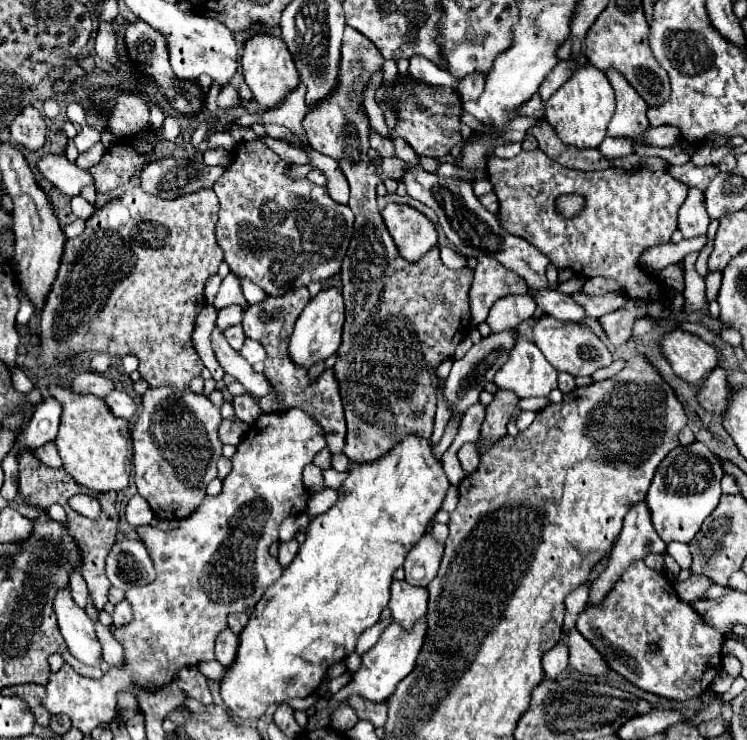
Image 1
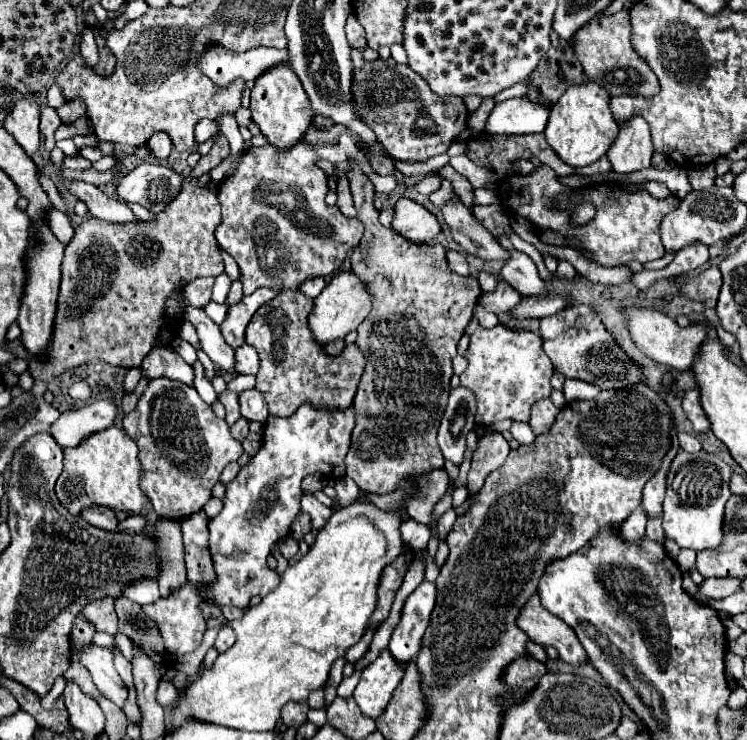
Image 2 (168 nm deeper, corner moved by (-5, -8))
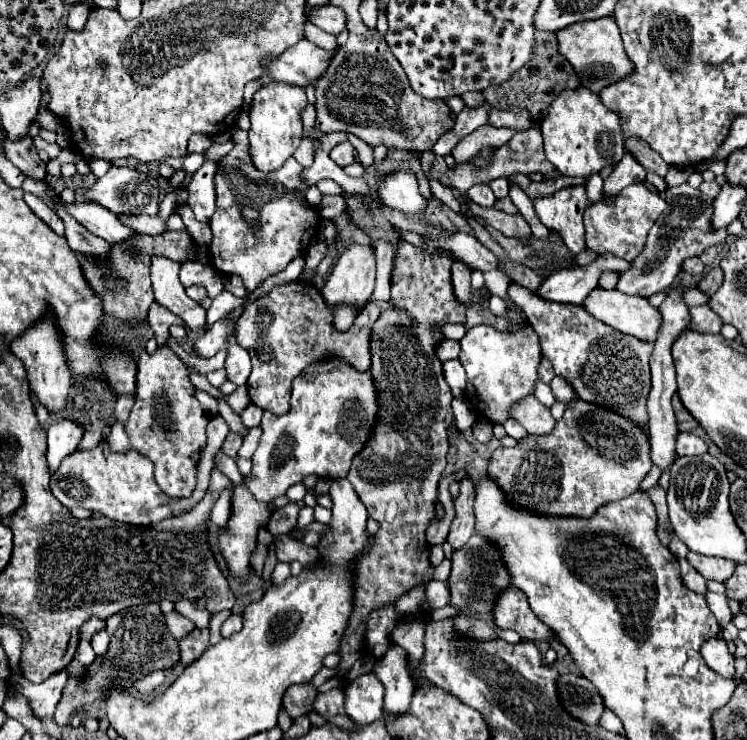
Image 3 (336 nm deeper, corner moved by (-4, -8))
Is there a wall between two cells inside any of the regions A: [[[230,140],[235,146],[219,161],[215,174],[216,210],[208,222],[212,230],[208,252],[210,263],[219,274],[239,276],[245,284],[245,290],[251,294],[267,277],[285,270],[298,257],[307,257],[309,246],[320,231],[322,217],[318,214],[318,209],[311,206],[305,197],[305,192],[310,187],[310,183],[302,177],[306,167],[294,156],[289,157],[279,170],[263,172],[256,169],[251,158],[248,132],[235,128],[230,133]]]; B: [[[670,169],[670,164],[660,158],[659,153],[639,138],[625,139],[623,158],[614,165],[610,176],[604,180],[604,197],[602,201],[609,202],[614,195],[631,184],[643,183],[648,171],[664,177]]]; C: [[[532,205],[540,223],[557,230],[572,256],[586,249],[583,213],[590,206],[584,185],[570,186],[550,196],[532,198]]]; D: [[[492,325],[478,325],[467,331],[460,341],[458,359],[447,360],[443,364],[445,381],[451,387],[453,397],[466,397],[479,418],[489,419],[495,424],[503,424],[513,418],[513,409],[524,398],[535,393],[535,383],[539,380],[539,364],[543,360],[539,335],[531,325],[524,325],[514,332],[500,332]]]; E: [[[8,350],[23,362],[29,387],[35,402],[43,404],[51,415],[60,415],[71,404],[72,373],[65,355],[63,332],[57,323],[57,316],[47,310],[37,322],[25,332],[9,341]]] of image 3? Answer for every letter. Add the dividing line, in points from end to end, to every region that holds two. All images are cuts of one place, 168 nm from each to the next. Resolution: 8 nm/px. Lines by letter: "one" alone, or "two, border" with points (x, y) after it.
A: one
B: two, border (625, 149), (628, 149), (647, 171)
C: one
D: two, border (458, 358), (465, 373), (464, 394)
E: one

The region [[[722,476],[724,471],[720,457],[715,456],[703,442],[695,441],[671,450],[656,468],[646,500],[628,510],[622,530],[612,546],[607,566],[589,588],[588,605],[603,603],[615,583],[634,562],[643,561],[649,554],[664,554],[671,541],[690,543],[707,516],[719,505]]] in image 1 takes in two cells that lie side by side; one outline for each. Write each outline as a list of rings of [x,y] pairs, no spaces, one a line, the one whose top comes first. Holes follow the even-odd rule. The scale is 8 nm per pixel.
[[[701,441],[692,442],[687,446],[677,446],[665,456],[656,468],[644,500],[650,511],[651,524],[663,542],[690,543],[693,540],[707,516],[719,505],[722,476],[724,471],[720,457],[715,456]]]
[[[642,501],[636,503],[635,506],[631,506],[627,516],[625,516],[622,530],[620,530],[619,535],[617,535],[615,545],[612,546],[607,566],[601,574],[596,576],[589,588],[588,605],[597,606],[603,603],[609,592],[613,590],[615,583],[618,582],[619,578],[623,576],[623,573],[627,571],[634,562],[643,561],[649,554],[664,554],[666,546],[666,542],[661,540],[659,534],[656,534],[655,528],[651,524],[651,516],[647,503]]]

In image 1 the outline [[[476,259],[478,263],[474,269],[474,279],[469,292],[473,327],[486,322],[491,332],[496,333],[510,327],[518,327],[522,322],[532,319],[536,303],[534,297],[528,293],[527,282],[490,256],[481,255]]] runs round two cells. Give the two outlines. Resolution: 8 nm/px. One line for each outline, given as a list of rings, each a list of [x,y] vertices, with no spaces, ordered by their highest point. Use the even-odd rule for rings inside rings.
[[[481,255],[474,269],[469,292],[473,327],[486,322],[490,308],[497,300],[509,295],[522,295],[529,291],[527,282],[516,272],[508,270],[490,256]]]
[[[529,293],[504,296],[490,308],[486,323],[492,333],[501,332],[510,327],[518,327],[522,322],[532,319],[535,310],[534,297]]]

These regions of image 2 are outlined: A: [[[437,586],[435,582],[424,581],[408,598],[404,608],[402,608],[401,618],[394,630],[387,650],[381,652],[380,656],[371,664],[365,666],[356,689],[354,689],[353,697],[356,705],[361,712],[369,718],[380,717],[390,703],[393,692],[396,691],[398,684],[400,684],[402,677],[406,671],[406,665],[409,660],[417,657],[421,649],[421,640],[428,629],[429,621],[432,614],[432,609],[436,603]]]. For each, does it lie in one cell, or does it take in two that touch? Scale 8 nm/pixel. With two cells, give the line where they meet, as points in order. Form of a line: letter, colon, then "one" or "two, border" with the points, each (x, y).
A: two, border (387, 650), (397, 661), (406, 663)

